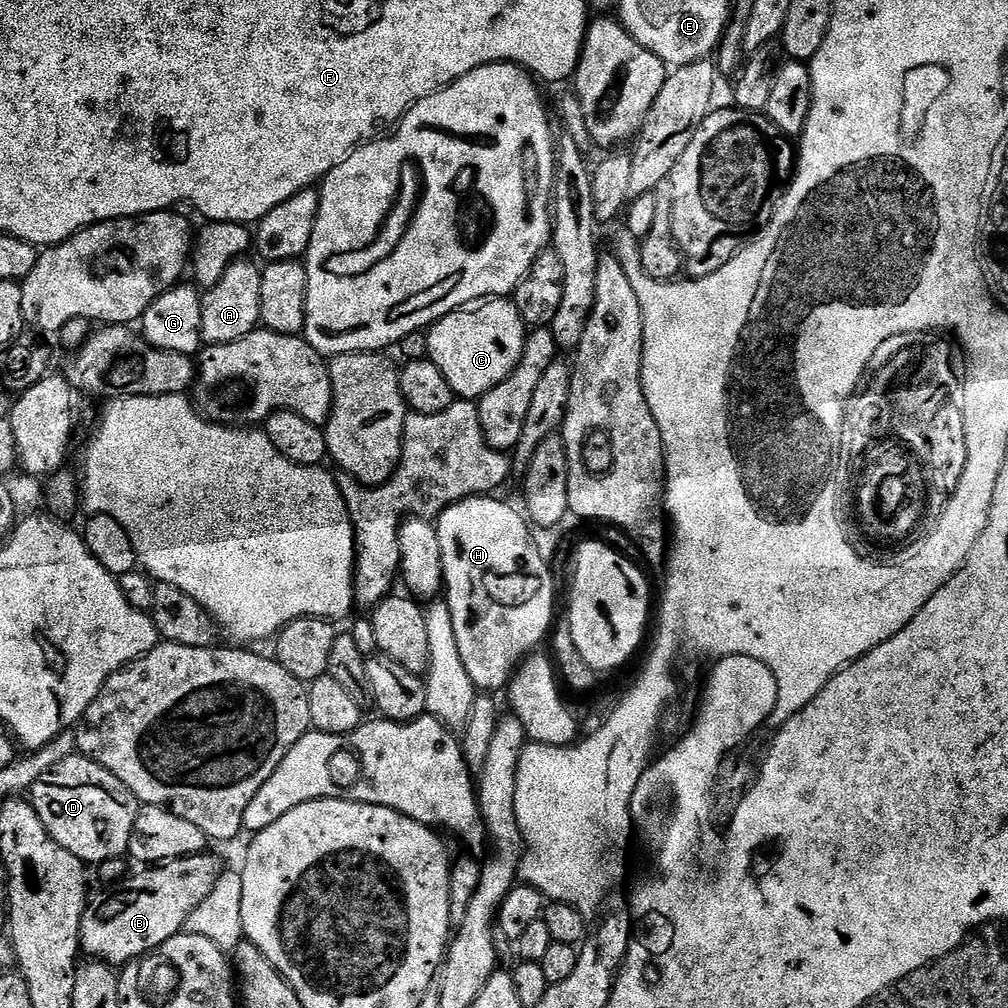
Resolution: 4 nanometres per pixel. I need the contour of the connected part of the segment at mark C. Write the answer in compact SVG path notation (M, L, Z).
M489 298L471 310L446 314L426 332L427 359L442 370L453 393L461 400L479 401L518 366L524 349L526 325L518 306L508 298Z

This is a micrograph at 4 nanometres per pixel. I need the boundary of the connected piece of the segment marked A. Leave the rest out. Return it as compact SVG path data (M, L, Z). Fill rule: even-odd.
M248 259L233 260L218 284L203 293L200 301L202 310L200 338L205 345L238 342L238 338L246 338L246 334L257 331L261 327L262 268L255 259L252 259L253 261Z

